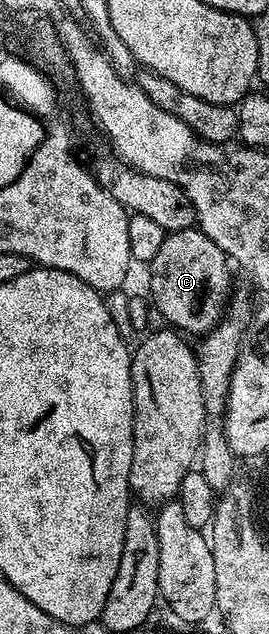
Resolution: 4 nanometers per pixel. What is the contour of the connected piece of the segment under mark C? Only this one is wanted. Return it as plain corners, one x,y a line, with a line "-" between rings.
185,229
167,233
156,259
148,262
150,269
149,300
160,309
167,326
183,334
205,335
218,326
232,297
230,289
231,262
226,253
208,239
201,229

